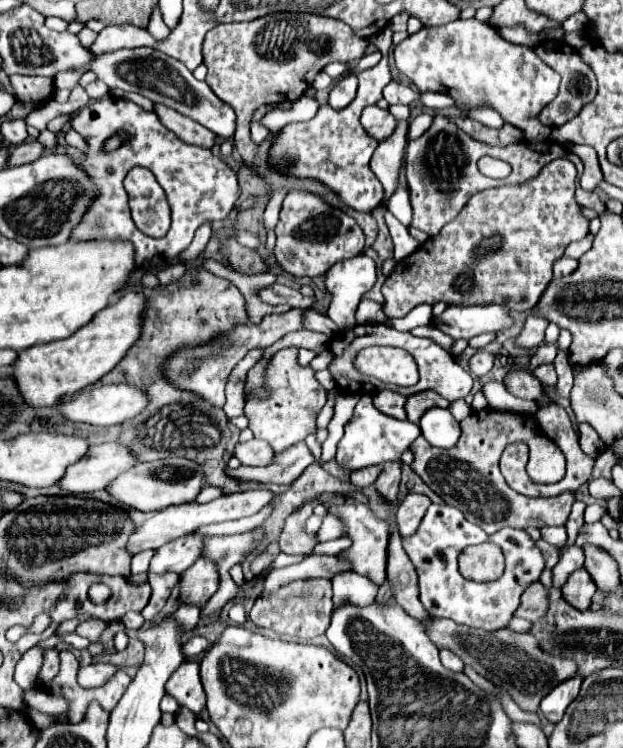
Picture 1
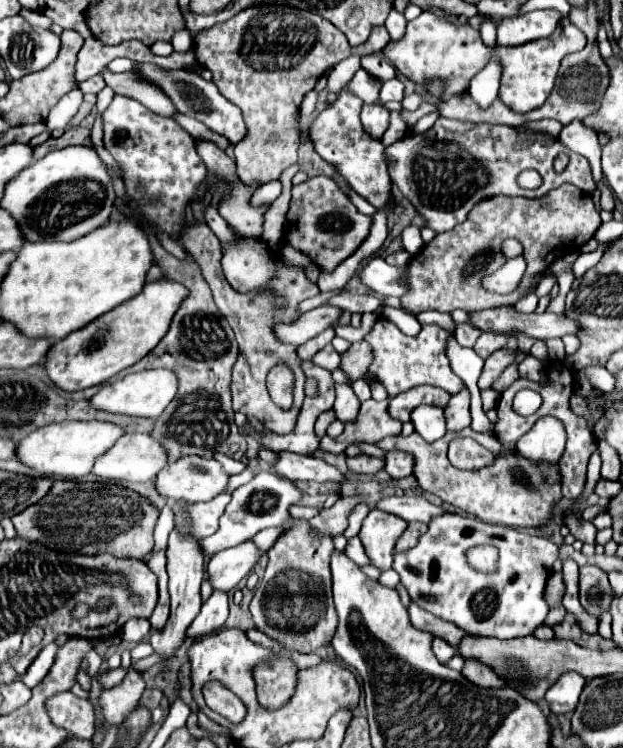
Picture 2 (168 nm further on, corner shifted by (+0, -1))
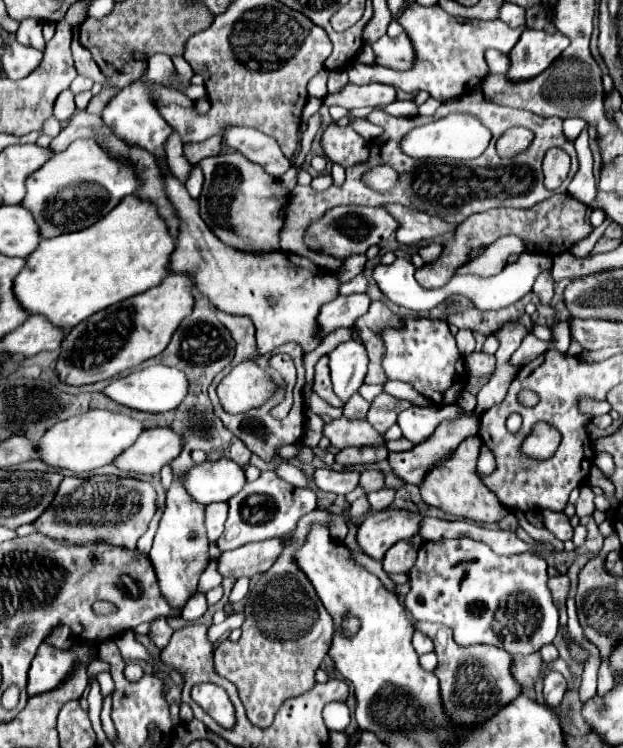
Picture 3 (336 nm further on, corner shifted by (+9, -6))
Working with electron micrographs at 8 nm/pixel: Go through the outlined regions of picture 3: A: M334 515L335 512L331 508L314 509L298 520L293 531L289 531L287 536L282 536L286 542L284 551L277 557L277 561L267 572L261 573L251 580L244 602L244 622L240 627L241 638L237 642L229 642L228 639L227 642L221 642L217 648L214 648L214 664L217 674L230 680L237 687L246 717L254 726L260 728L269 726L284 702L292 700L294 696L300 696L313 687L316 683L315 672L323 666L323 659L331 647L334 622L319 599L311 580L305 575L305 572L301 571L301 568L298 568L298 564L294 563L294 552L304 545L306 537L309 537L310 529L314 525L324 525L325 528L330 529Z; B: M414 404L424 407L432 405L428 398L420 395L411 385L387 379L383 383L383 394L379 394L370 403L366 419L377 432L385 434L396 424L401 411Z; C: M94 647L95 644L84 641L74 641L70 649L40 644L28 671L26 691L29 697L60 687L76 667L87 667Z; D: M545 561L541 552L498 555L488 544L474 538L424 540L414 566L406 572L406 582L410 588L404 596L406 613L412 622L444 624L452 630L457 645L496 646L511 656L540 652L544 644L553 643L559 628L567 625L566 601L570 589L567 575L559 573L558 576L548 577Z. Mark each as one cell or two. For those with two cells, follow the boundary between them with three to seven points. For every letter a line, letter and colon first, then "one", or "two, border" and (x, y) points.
A: one
B: two, border (383, 393), (406, 398), (414, 403)
C: one
D: two, border (548, 577), (547, 586), (552, 602), (558, 612), (558, 623), (560, 626)

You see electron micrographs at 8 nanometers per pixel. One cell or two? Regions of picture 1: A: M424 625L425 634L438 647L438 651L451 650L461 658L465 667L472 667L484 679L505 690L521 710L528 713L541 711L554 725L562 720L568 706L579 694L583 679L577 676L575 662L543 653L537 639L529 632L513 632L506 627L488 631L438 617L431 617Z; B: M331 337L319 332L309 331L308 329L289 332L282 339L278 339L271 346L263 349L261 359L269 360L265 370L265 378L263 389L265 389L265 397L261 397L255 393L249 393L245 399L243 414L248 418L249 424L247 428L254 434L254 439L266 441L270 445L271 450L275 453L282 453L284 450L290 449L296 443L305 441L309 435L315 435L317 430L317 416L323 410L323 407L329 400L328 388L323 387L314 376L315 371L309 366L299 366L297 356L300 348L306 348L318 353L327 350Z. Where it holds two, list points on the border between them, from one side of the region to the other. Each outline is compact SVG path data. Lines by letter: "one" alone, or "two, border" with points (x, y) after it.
A: two, border (576, 675), (574, 674), (558, 683), (541, 700), (538, 707), (539, 710)
B: two, border (298, 349), (295, 346), (283, 347), (276, 351), (270, 359)

